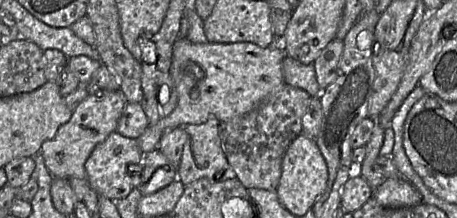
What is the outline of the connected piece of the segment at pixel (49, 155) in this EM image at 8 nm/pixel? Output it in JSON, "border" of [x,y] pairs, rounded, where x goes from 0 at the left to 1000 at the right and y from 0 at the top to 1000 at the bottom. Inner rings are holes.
{"border":[[[265,413],[225,422],[223,436],[193,436],[158,514],[149,560],[138,569],[114,638],[90,670],[98,761],[118,817],[190,826],[186,743],[206,679],[245,606],[256,601],[260,546],[280,472]]]}

